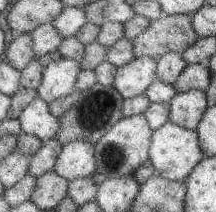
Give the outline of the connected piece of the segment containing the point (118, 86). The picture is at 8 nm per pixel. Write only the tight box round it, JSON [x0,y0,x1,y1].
[111,57,156,98]

